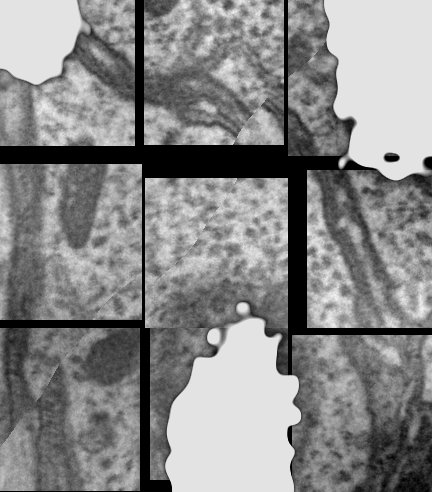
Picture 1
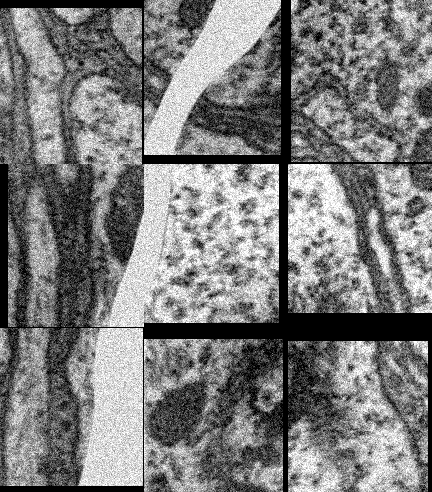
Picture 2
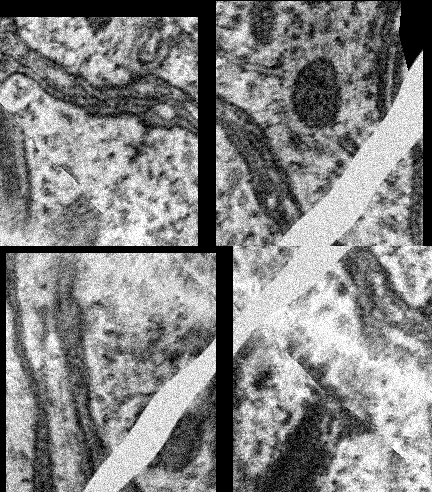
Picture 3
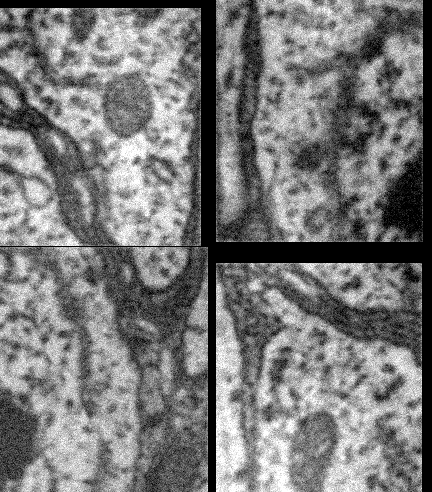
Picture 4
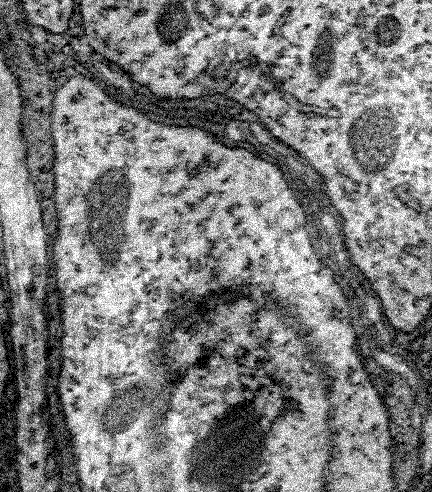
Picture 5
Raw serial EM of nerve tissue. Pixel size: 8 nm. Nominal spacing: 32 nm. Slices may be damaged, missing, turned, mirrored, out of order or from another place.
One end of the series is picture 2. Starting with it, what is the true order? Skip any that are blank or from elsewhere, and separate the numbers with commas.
2, 1, 3, 5, 4

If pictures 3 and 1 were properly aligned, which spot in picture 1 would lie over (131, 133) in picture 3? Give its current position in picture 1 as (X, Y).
(170, 120)

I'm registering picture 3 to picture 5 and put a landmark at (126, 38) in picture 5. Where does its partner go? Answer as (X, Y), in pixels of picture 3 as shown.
(58, 30)

